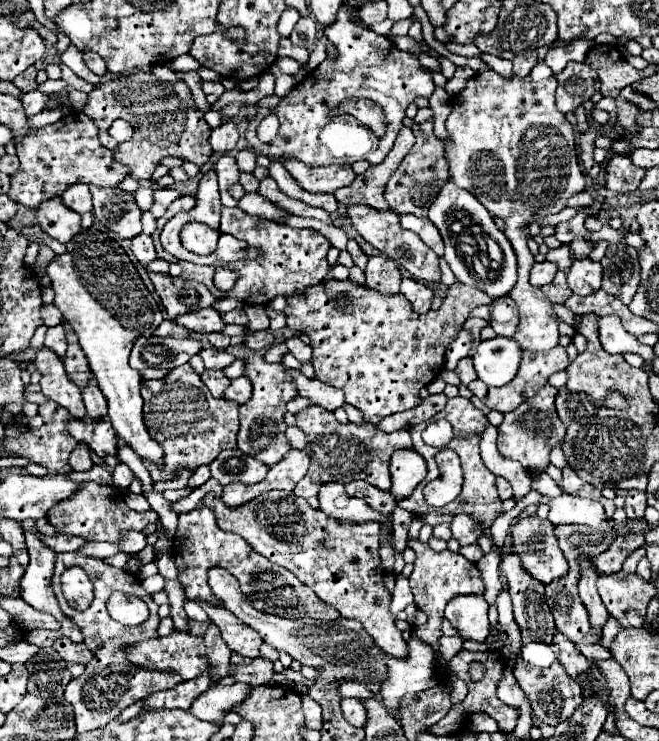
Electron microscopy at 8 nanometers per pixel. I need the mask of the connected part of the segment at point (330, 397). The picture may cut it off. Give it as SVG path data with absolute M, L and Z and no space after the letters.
M288 370L288 372L294 378L294 384L298 386L300 396L310 398L314 404L318 404L326 410L336 410L336 408L346 404L342 390L332 388L332 386L328 386L328 384L316 380L316 378L308 380L302 372L294 372L294 370Z

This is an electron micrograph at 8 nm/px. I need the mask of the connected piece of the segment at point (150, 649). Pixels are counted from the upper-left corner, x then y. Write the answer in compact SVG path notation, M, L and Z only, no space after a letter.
M174 630L172 634L164 638L150 638L142 640L138 644L132 644L126 648L126 658L138 666L138 668L148 668L148 670L160 670L160 672L176 672L182 676L182 680L192 680L200 672L210 672L206 666L206 652L204 652L204 640L200 636L192 636L188 632L178 632Z

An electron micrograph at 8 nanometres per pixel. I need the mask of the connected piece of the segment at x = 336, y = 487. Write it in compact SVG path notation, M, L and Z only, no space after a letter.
M330 482L320 488L320 510L330 518L346 522L386 522L384 514L378 514L376 510L370 510L366 502L348 496L344 492L344 486L338 482Z

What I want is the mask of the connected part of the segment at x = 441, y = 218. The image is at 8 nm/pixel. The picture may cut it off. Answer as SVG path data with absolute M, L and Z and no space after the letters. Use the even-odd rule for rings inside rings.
M450 180L440 190L440 194L434 200L434 204L430 206L428 218L434 222L434 226L442 234L444 260L448 262L450 270L456 274L458 282L468 284L468 286L476 286L476 288L484 290L488 296L492 296L492 298L506 296L512 290L512 286L516 284L516 270L518 270L516 254L514 254L508 238L504 236L504 232L500 228L496 228L490 212L468 190L458 188ZM488 238L492 238L498 244L498 248L502 252L502 260L500 262L492 260L488 256Z

